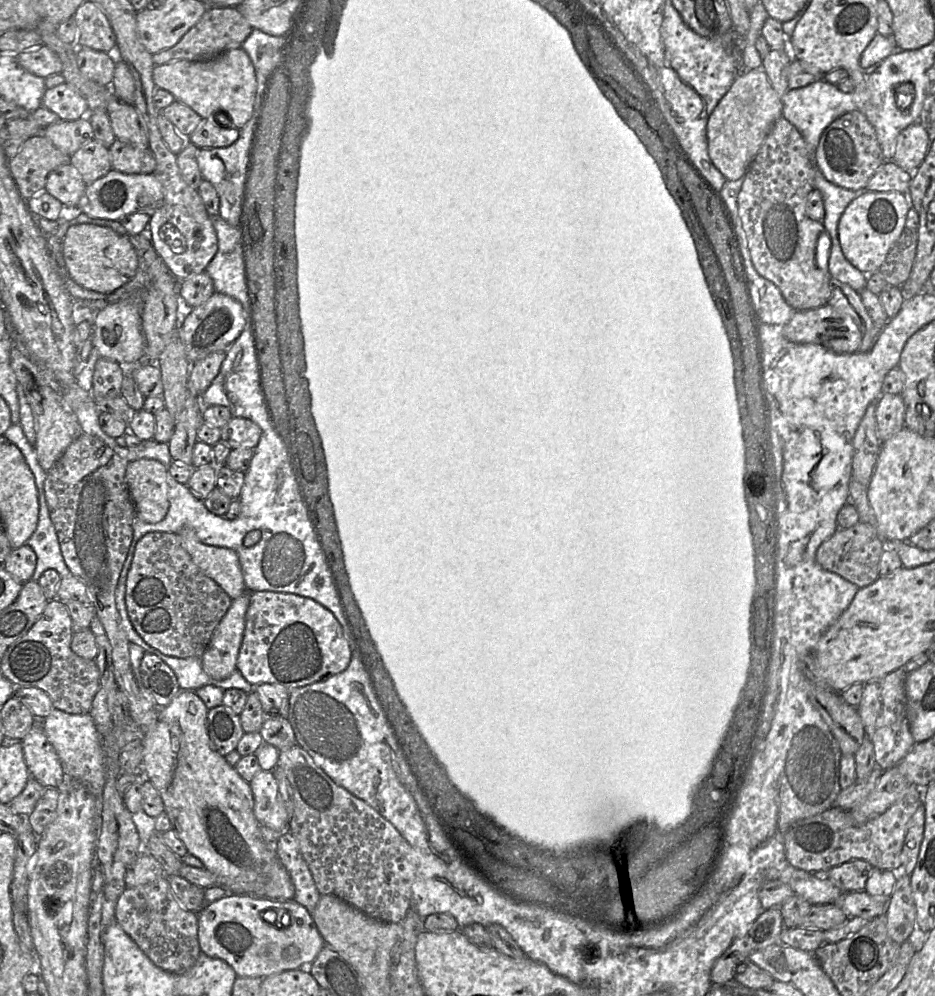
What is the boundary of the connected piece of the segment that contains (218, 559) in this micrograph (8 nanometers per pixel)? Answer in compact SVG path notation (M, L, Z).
M190 528L182 529L179 536L194 563L206 576L213 579L232 600L249 592L245 586L238 555L233 549L206 545Z

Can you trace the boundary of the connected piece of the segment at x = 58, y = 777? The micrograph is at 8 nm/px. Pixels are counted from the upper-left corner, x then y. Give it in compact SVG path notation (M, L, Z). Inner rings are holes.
M40 720L36 721L20 743L31 777L46 788L59 788L66 784L66 776L60 759L48 740Z

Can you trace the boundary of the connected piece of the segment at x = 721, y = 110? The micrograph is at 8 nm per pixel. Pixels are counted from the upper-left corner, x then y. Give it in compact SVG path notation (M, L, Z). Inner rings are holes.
M762 66L743 70L721 98L707 122L708 154L727 180L744 177L774 122L782 116L781 98Z

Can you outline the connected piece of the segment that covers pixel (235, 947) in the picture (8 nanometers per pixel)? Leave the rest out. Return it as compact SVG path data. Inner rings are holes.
M227 894L205 904L198 911L198 938L201 951L227 962L242 977L265 978L286 970L310 965L325 945L312 914L293 899L276 901L267 898ZM266 910L276 913L275 924L263 920Z

